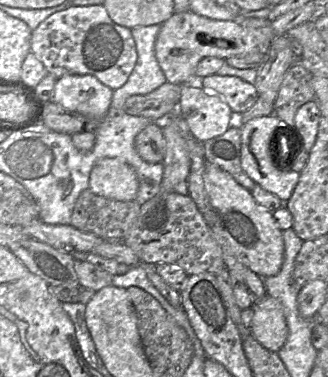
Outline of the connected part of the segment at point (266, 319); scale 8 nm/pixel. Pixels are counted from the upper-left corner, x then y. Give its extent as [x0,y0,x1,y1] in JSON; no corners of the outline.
[252,294,289,352]

